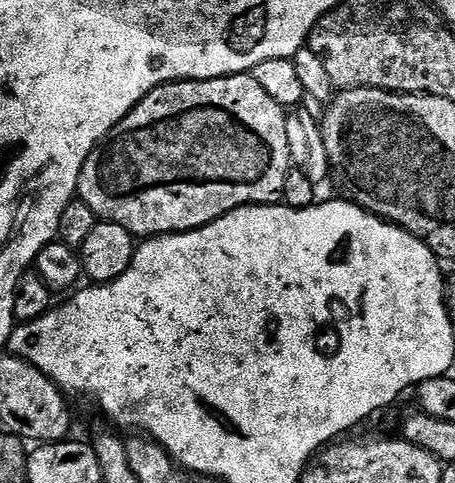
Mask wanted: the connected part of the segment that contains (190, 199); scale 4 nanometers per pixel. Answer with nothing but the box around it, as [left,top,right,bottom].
[77,74,292,238]

